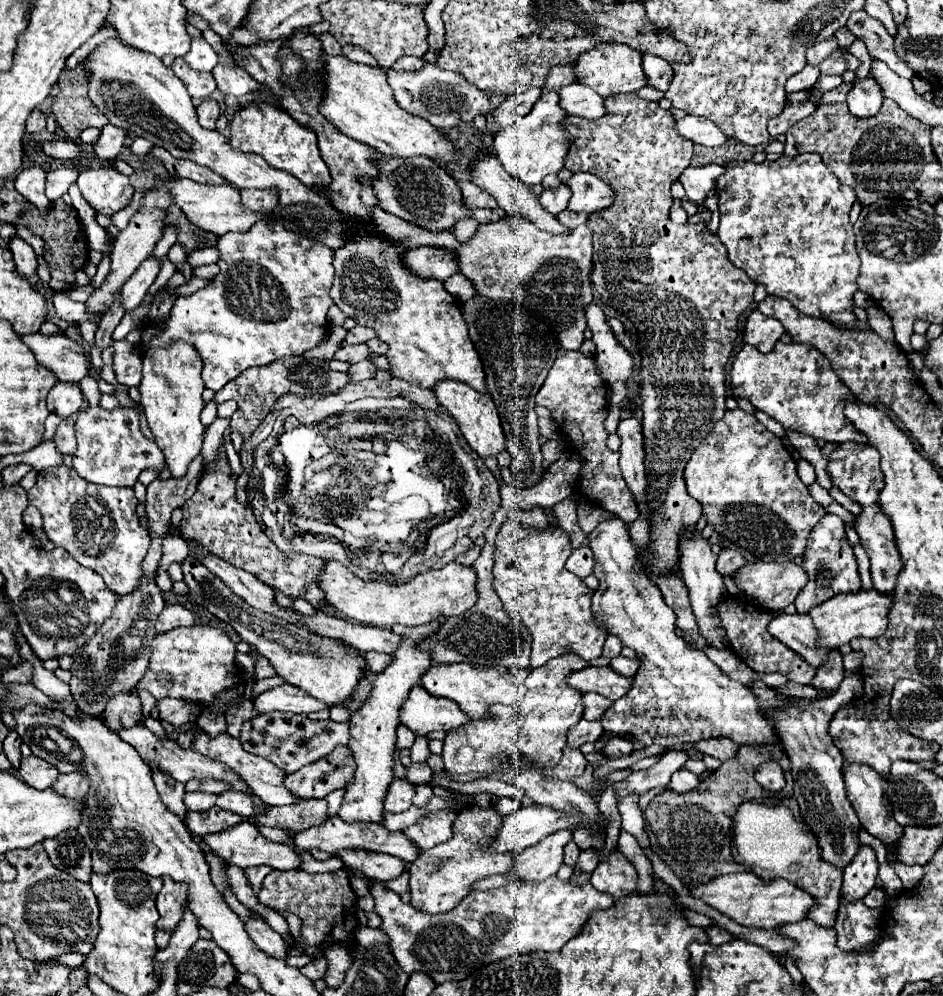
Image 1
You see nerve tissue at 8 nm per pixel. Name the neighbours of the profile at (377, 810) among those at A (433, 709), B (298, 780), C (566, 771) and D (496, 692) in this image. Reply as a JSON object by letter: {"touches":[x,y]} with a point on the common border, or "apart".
{"A":{"touches":[403,702]},"B":{"touches":[355,763]},"C":"apart","D":{"touches":[424,671]}}

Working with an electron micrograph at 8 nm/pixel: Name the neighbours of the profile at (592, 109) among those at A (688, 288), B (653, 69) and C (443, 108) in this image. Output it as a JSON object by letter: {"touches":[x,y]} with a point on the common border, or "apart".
{"A":{"touches":[591,119]},"B":"apart","C":"apart"}

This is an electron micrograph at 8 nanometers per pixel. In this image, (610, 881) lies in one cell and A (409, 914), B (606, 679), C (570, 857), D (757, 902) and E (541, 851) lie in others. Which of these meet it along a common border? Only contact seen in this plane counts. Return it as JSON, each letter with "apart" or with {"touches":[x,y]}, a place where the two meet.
{"A":{"touches":[600,891]},"B":"apart","C":"apart","D":"apart","E":"apart"}

